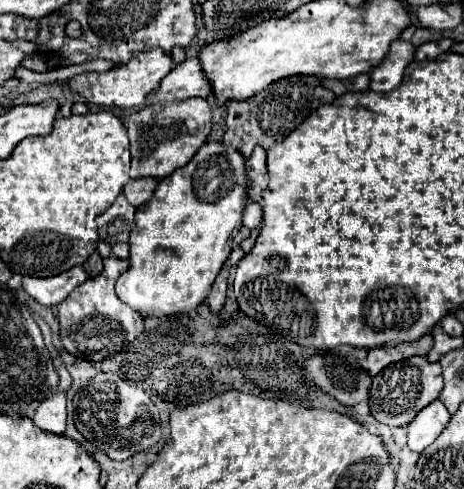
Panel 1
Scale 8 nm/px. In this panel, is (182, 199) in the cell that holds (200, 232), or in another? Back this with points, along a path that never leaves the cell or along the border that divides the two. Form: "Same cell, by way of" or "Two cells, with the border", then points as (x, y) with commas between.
Same cell, by way of (194, 218)

